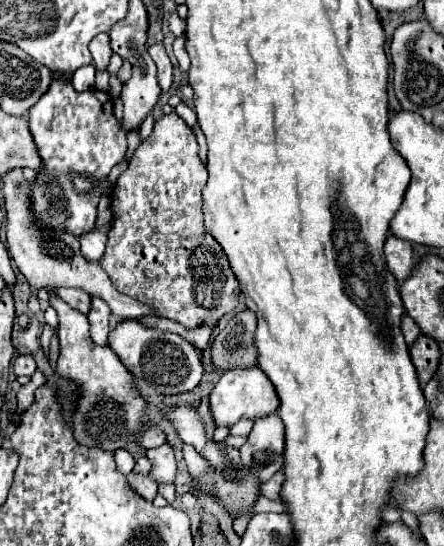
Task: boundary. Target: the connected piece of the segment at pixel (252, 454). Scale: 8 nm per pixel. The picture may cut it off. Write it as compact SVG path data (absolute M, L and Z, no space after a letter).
M276 412L254 422L240 454L242 464L262 482L268 482L284 466L284 426Z

